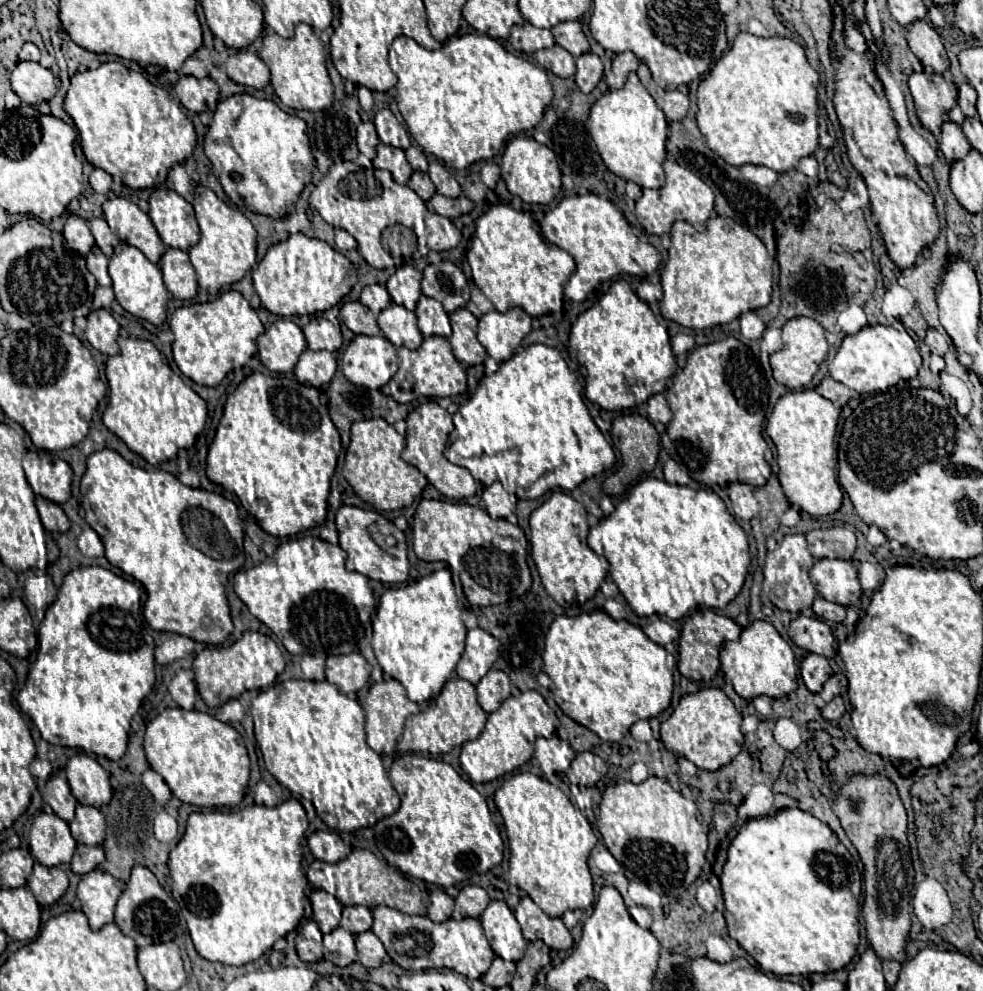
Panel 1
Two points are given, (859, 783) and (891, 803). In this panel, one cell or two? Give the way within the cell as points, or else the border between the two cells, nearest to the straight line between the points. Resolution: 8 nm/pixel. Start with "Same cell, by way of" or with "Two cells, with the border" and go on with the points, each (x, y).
Same cell, by way of (875, 797)

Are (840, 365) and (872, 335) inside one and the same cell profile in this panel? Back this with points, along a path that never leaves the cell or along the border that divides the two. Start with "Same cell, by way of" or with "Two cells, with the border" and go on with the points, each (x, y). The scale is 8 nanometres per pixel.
Same cell, by way of (859, 358), (868, 339)

